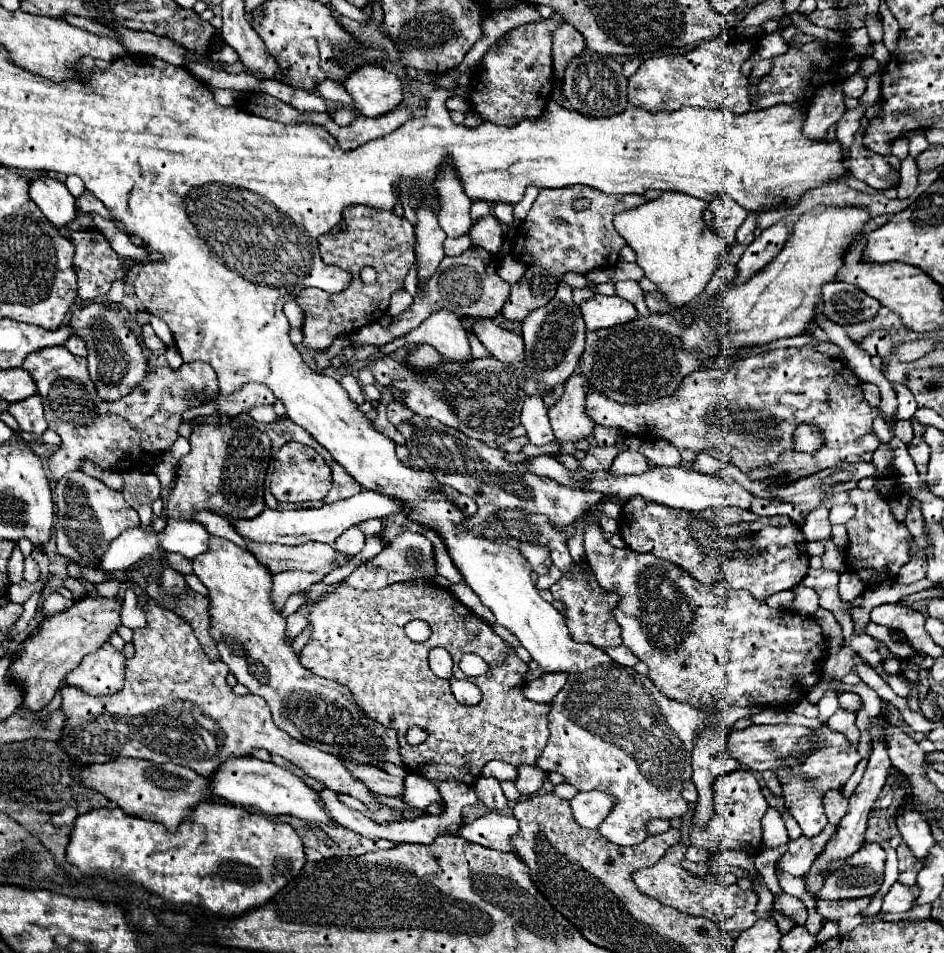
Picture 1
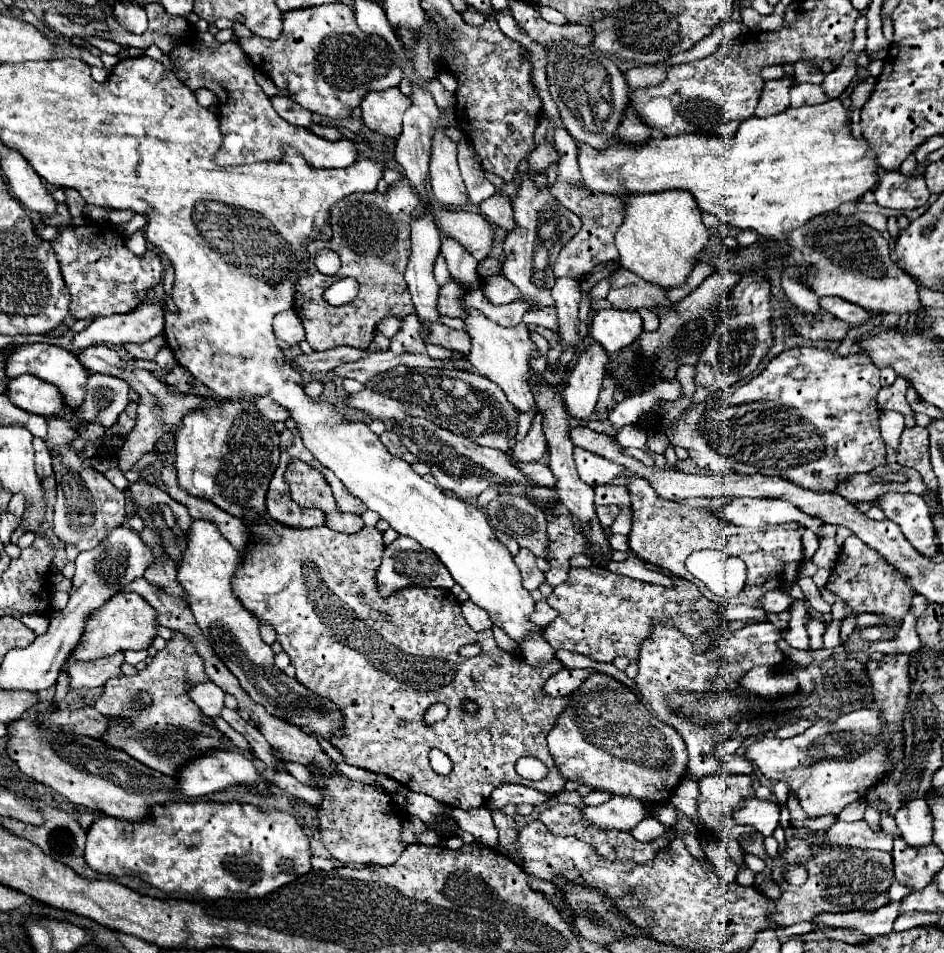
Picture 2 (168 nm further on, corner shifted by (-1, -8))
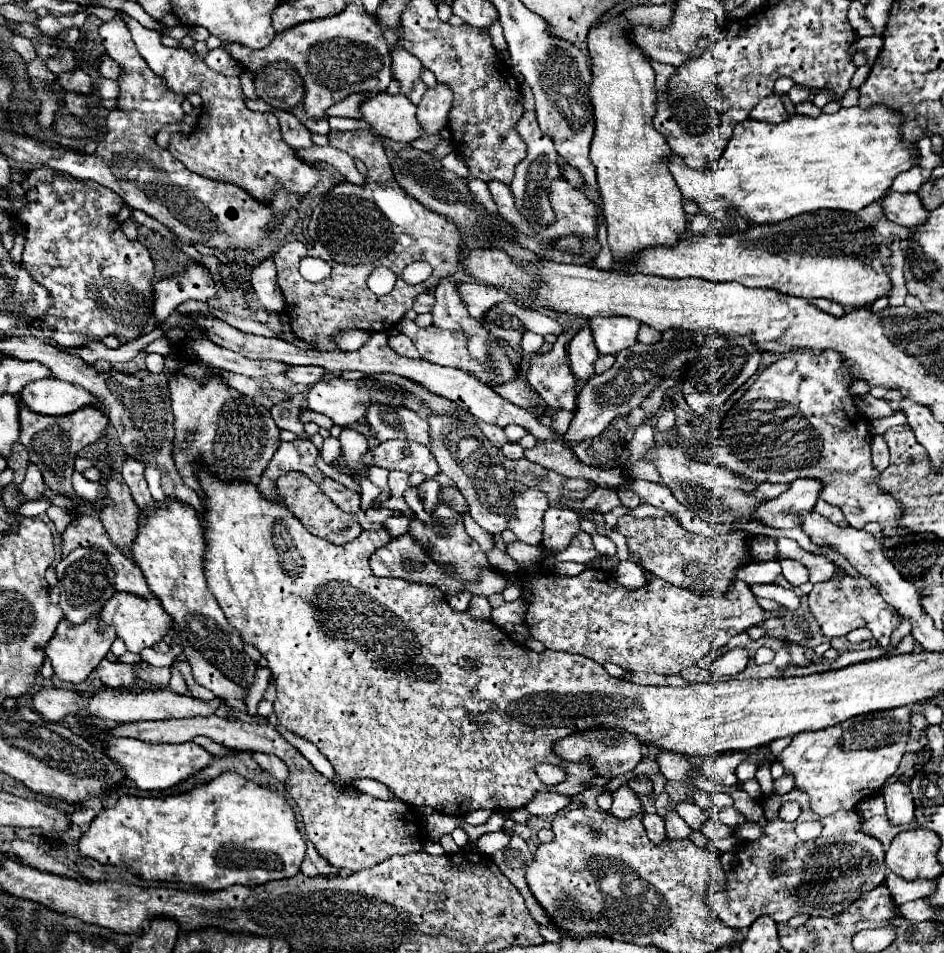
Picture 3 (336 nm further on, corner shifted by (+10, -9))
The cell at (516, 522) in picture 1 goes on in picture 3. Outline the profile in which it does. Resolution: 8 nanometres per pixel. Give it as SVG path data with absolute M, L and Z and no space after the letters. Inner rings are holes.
M431 414L429 422L429 450L435 456L443 474L447 474L457 490L465 496L469 504L469 512L473 520L487 532L499 534L507 528L513 506L513 490L507 486L507 470L503 464L503 454L497 446L493 446L473 416L459 418L459 416L437 416Z

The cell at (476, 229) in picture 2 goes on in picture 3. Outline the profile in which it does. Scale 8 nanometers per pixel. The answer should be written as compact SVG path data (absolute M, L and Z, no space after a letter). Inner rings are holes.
M331 130L329 144L337 150L347 152L351 158L359 158L367 166L365 184L355 186L349 182L341 182L341 184L333 186L331 192L323 196L323 200L317 204L317 208L311 214L311 220L307 226L307 234L311 236L311 246L307 246L303 242L287 242L273 256L273 262L277 268L277 284L283 290L283 296L287 302L285 312L289 314L291 330L297 338L313 344L319 350L335 350L337 346L333 342L333 336L335 336L335 332L341 332L341 330L369 330L369 332L381 330L381 332L385 332L385 330L391 330L393 326L397 326L401 322L401 318L405 316L405 312L411 308L413 298L417 294L421 294L425 290L435 290L437 282L441 278L447 278L459 270L459 266L461 266L459 258L461 258L461 250L463 250L461 234L455 224L445 222L443 216L427 210L415 198L411 198L405 190L401 190L397 186L389 160L387 160L387 154L385 154L385 146L379 140L379 136L375 136L369 130L357 130L357 132ZM305 256L315 256L315 258L325 260L331 266L331 276L317 284L307 282L299 274L299 262ZM415 260L429 262L433 266L433 274L427 282L423 282L419 286L407 286L401 278L401 272L407 264L411 264ZM379 266L387 266L397 274L397 284L391 290L391 294L387 294L387 296L373 296L373 292L365 284L365 280L373 272L373 268L379 268Z

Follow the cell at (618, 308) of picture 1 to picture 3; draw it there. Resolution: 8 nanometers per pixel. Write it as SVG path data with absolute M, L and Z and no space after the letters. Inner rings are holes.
M597 316L589 320L589 326L593 330L599 354L619 354L621 350L637 342L637 332L641 322L625 316L613 316L613 318Z

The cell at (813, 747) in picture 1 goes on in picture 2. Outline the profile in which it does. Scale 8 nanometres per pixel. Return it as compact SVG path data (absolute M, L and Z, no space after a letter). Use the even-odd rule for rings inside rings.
M862 707L862 709L854 709L846 715L840 715L840 719L836 719L832 723L816 721L804 733L794 735L790 739L760 735L746 747L746 757L748 757L748 761L752 761L758 767L758 771L766 779L786 781L790 787L790 793L794 793L798 797L798 803L806 811L808 817L822 817L826 813L842 811L848 803L862 799L866 787L878 783L884 777L886 765L888 765L886 749L890 745L890 737L892 737L892 733L888 729L884 729L878 719L878 709Z

